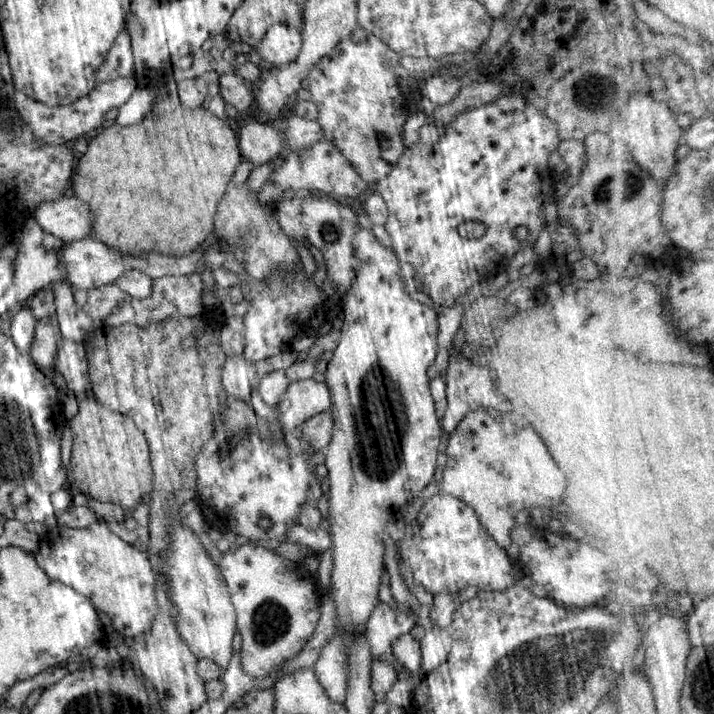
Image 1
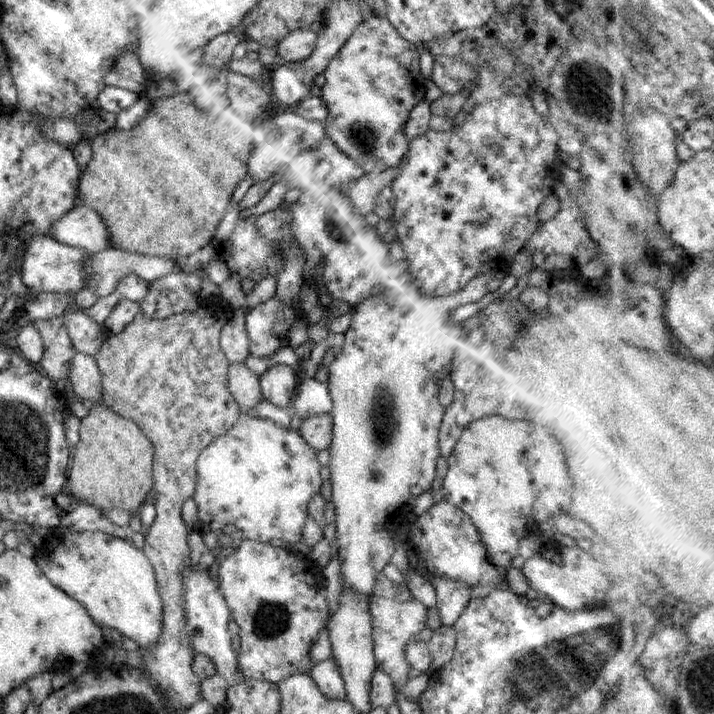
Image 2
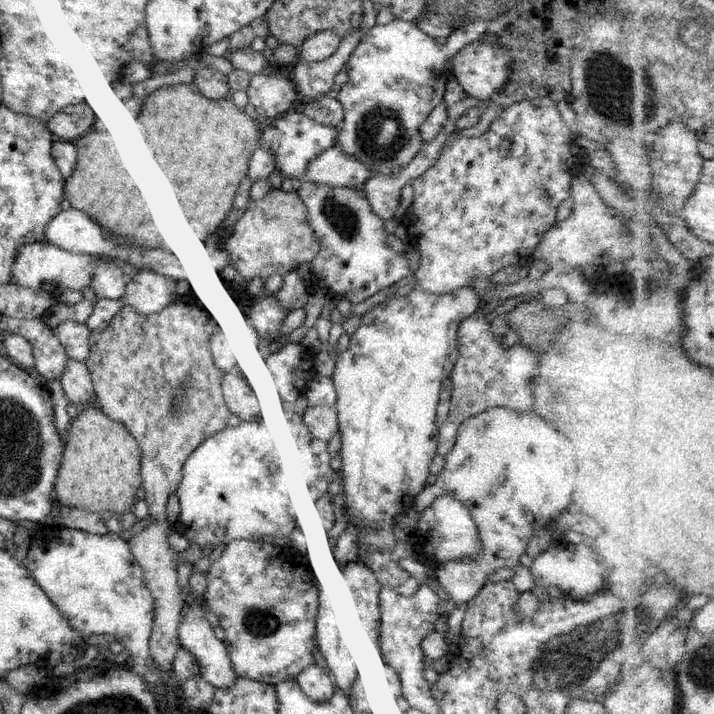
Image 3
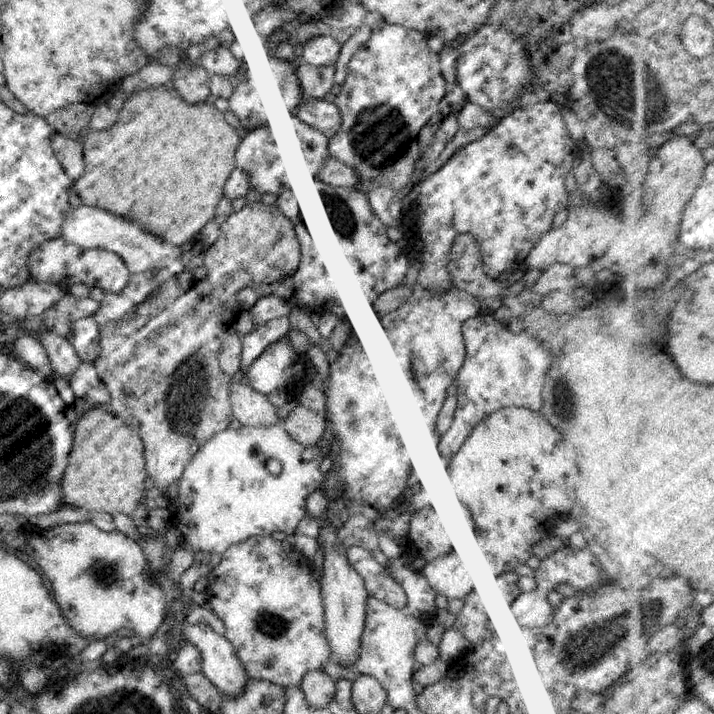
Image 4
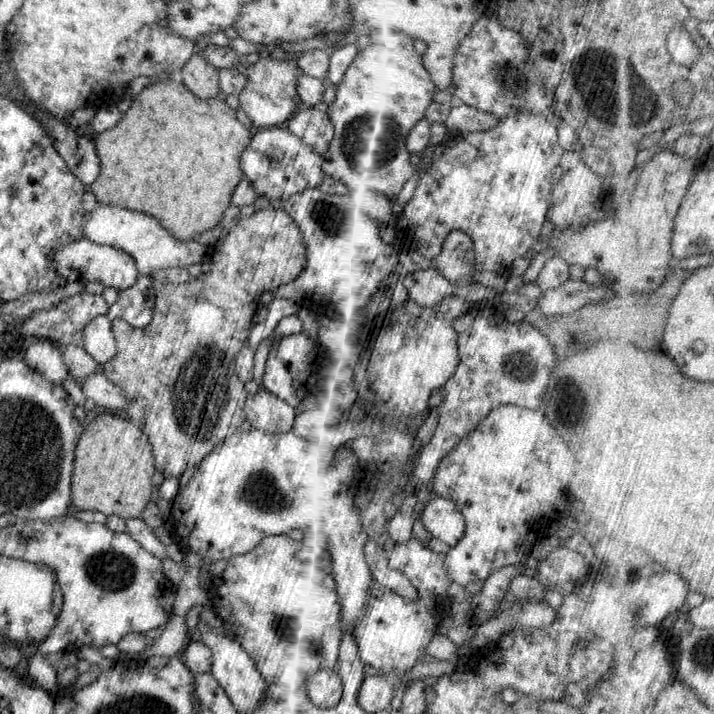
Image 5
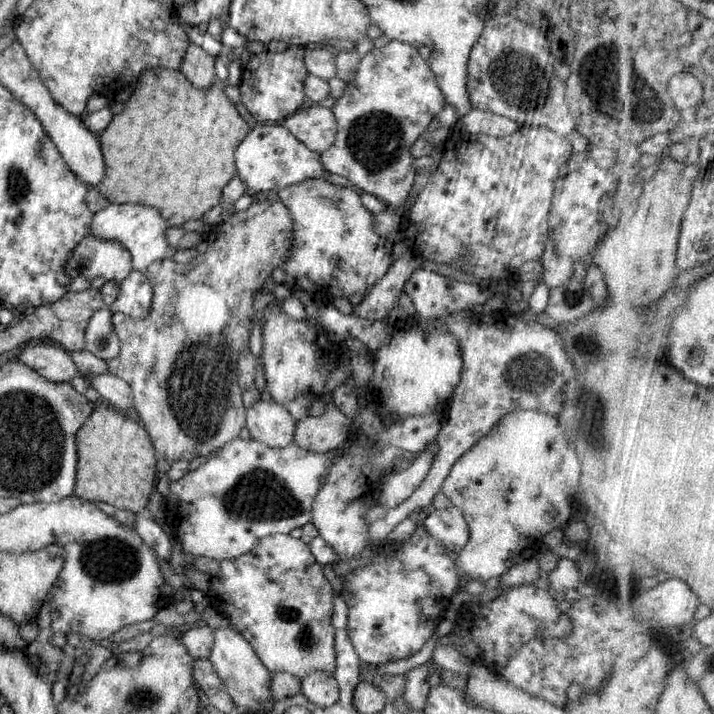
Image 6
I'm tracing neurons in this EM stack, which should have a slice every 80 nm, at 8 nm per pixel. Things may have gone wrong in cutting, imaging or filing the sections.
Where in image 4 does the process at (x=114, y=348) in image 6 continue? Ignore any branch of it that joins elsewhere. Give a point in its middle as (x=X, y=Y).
(x=84, y=336)

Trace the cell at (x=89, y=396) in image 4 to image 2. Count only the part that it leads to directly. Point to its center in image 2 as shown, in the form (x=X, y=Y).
(x=86, y=380)

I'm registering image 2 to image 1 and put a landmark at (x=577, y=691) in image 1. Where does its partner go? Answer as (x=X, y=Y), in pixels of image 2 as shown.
(x=576, y=698)

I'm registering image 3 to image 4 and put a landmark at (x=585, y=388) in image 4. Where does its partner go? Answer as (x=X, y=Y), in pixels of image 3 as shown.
(x=590, y=386)

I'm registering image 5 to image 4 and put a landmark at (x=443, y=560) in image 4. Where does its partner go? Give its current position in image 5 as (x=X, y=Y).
(x=453, y=551)

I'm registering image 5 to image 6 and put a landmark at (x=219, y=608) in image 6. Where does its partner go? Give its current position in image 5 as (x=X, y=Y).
(x=221, y=620)

